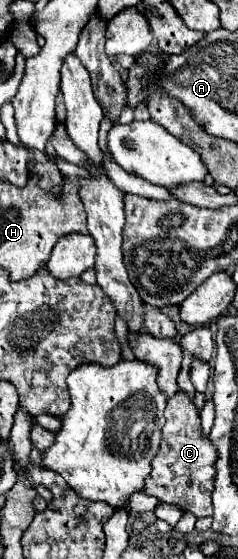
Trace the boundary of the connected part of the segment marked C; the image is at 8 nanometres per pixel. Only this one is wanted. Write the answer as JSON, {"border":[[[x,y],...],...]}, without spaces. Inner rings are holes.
{"border":[[[180,391],[172,395],[166,403],[166,425],[162,429],[160,449],[152,459],[152,471],[144,481],[144,493],[154,495],[162,503],[180,505],[182,511],[196,517],[212,515],[212,489],[216,475],[216,447],[202,433],[200,409],[194,397]]]}

